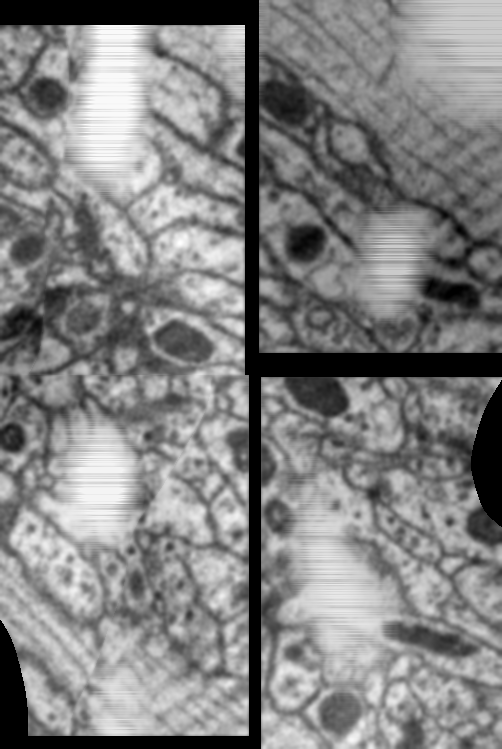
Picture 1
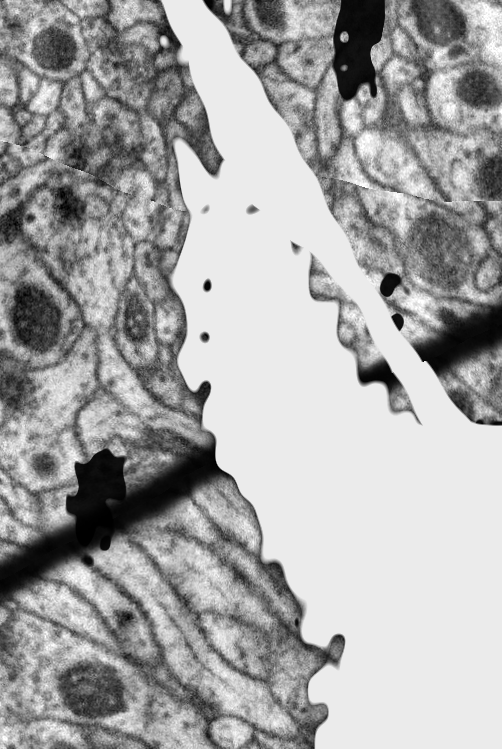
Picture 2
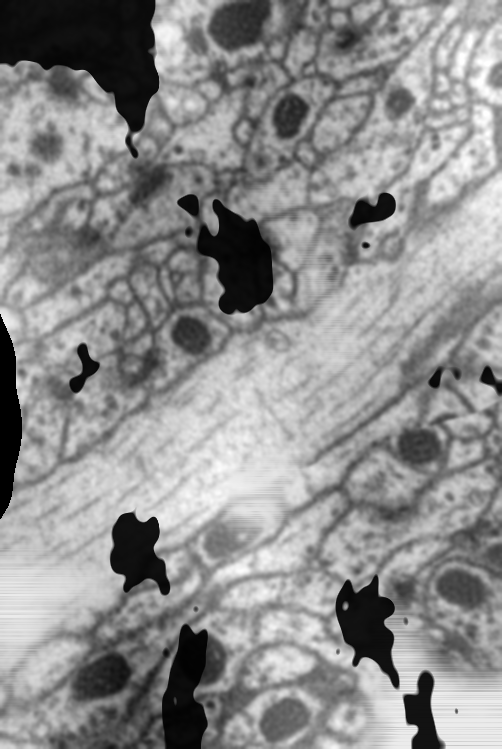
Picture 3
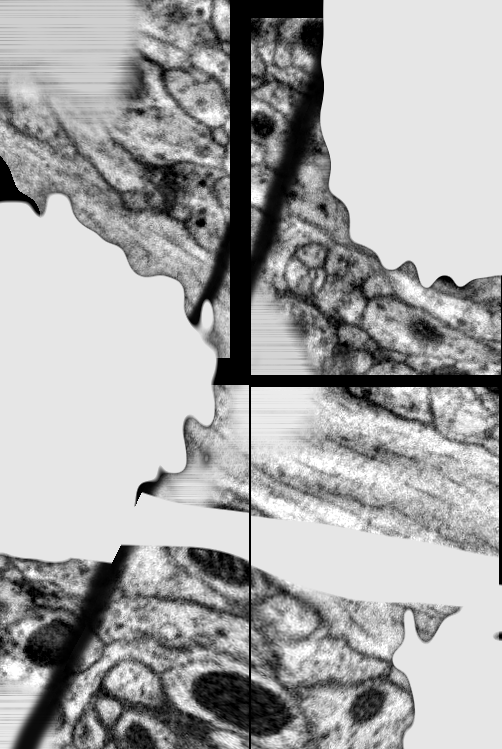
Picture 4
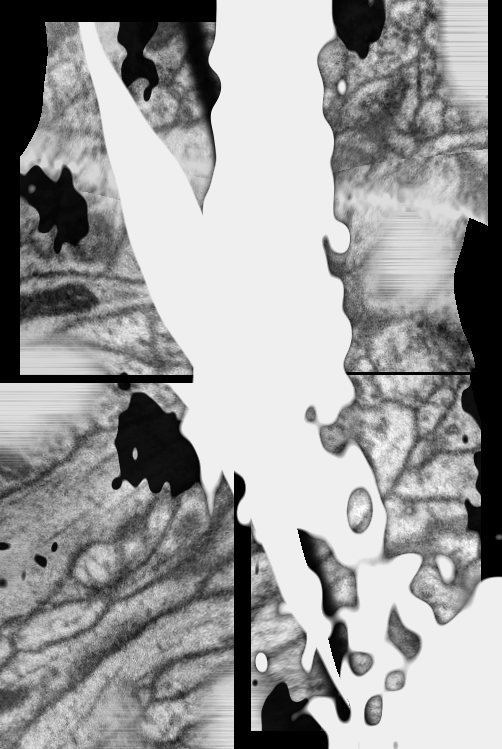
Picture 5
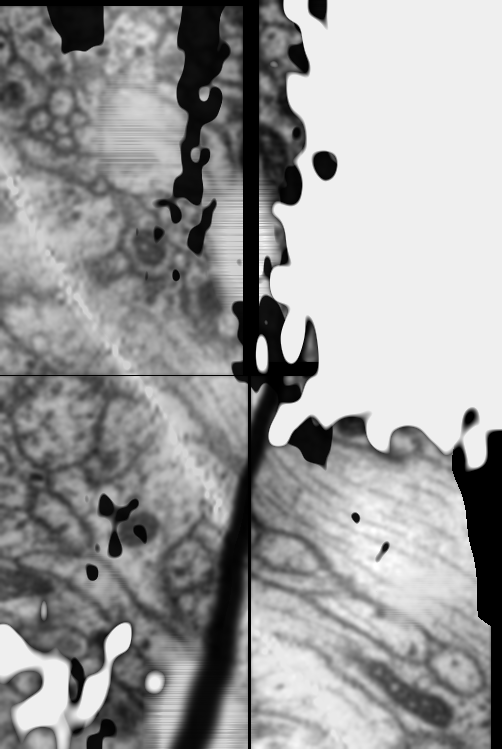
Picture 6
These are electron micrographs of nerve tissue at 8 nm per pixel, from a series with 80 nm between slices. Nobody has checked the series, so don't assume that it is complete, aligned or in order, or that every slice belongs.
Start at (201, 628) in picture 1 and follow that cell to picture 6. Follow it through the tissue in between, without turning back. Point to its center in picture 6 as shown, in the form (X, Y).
(213, 296)

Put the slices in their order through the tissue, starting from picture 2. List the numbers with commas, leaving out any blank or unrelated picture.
2, 5, 6, 1, 3, 4

